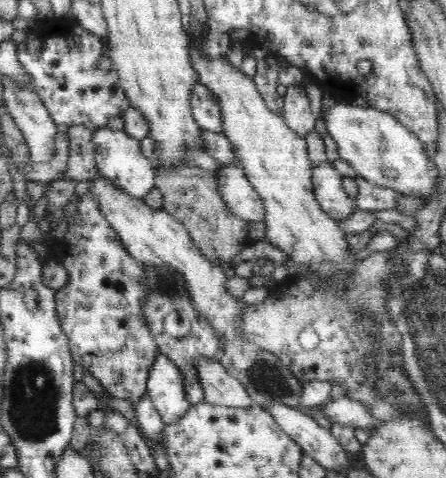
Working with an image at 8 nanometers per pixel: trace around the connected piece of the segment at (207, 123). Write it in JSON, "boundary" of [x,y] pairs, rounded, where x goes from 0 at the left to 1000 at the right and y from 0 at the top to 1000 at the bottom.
{"boundary":[[[442,176],[428,192],[428,232],[451,272],[487,280],[500,278],[500,249],[496,249],[496,218],[464,180]]]}

